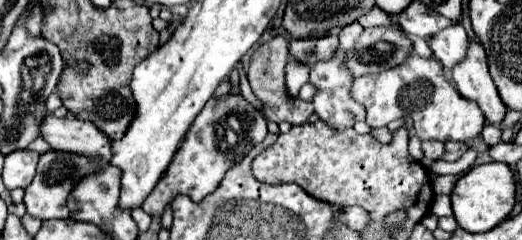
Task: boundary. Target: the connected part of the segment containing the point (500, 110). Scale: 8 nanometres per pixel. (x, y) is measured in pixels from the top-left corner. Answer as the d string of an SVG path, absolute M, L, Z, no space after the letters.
M478 38L470 40L466 58L452 68L452 82L462 96L474 100L480 106L490 124L502 122L506 116L506 106L496 92L492 76L488 74L486 54Z

